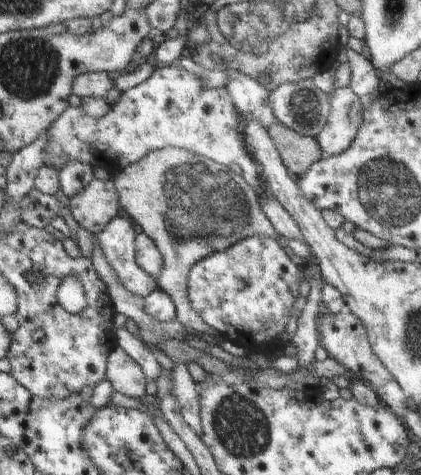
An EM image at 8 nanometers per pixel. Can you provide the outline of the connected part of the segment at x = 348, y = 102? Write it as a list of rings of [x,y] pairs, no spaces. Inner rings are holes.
[[[348,87],[333,90],[328,104],[326,122],[314,137],[325,157],[339,155],[351,145],[362,124],[363,108],[359,98]]]

